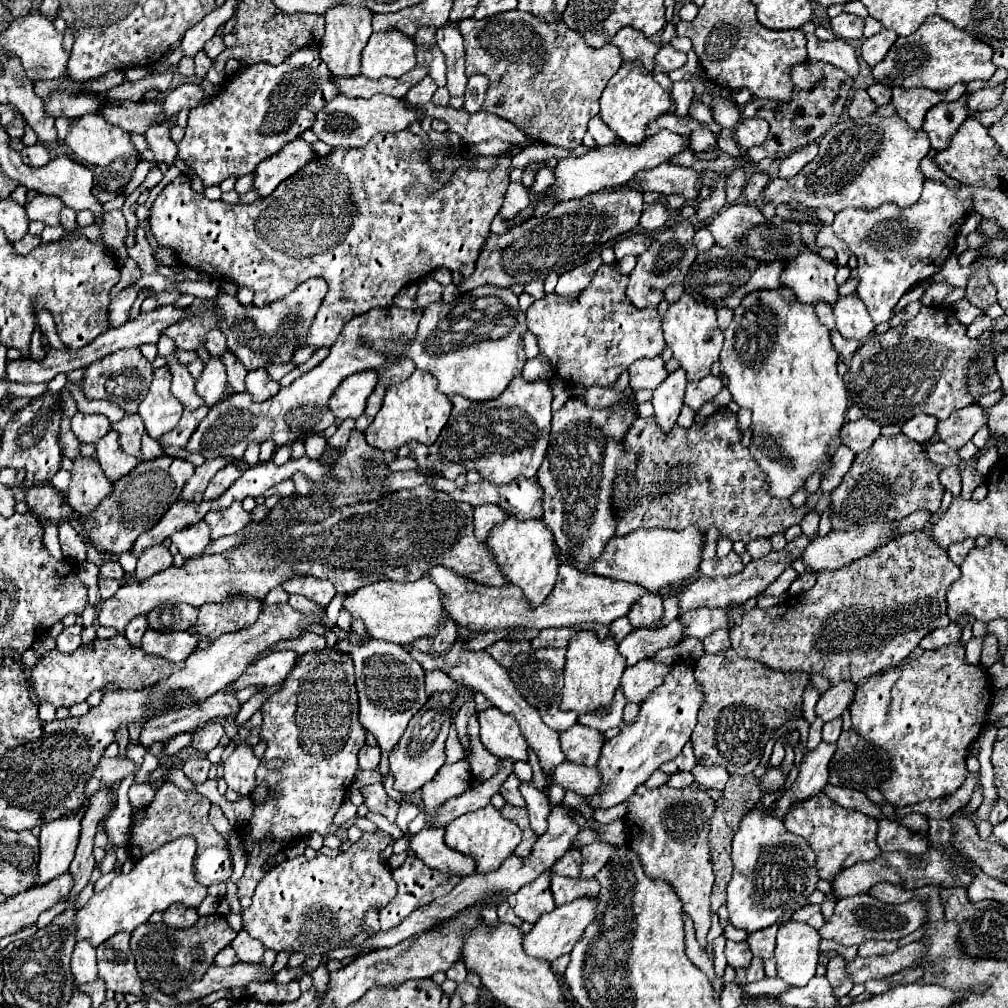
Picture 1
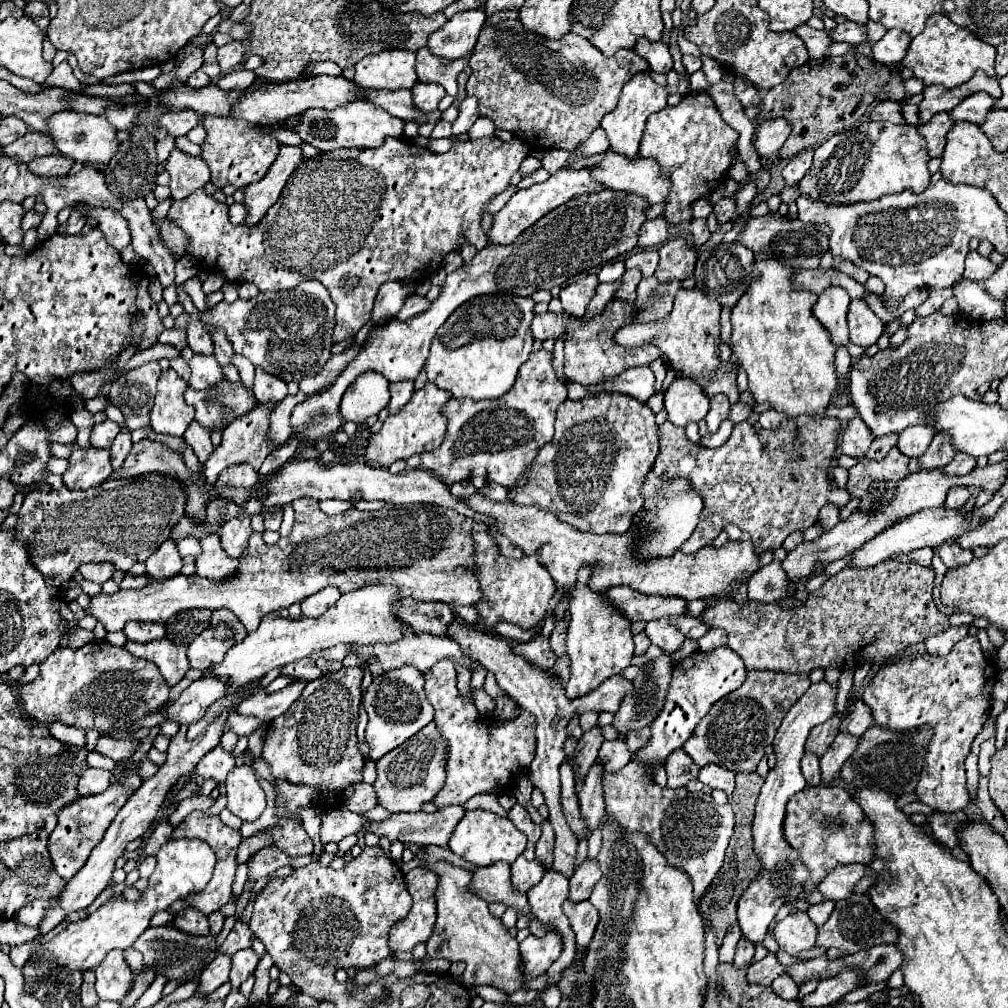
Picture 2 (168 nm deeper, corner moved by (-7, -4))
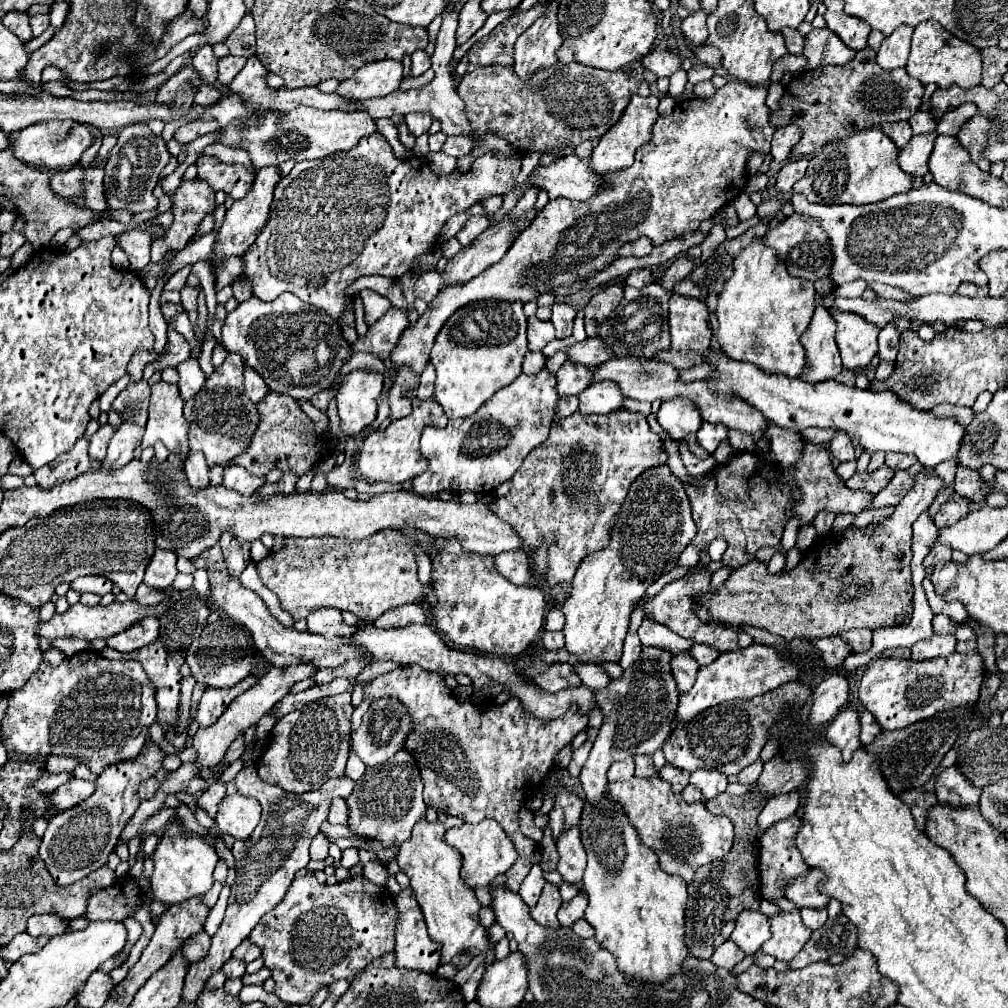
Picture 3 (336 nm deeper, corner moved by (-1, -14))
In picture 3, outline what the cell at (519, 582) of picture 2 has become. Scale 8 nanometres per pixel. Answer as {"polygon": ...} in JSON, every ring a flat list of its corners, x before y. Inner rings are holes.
{"polygon":[[441,550,431,564,431,586,437,596,437,604,431,608,435,630,443,632,457,648,495,656,519,656,531,646,543,628,547,608,539,588,511,584,497,572,490,555]]}

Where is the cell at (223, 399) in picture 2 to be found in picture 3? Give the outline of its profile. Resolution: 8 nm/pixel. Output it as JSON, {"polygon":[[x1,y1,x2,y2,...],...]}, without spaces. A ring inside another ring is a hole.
{"polygon":[[229,352,225,362,207,376,205,386,185,402,185,418,191,422,189,428,189,450,203,452,209,466,229,466,233,456,241,456,249,448,249,440,259,424,257,406,243,392,243,358,237,352]]}

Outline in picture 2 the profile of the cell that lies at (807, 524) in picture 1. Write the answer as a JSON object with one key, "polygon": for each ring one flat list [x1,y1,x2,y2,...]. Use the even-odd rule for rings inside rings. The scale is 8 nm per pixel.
{"polygon":[[823,506,819,512,819,524,823,530,831,530,839,522,839,508,837,506]]}

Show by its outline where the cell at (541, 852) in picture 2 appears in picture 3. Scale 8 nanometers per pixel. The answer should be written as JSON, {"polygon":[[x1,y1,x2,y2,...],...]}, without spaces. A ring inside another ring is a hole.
{"polygon":[[535,864,535,866,531,868,531,872,527,874,527,878,523,880,521,888,519,888,519,896,523,898,523,902,525,902,529,908,533,908,533,906,537,904,537,900,539,900,539,896,541,896,541,890,543,890,543,884,545,884,545,880,543,880,543,870,541,870,539,864]]}

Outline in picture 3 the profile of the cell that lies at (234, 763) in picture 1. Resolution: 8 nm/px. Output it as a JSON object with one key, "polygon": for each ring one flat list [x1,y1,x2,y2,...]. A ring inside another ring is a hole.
{"polygon":[[235,794,223,798,215,822,223,834,233,836,235,840,247,840,259,824,259,816,261,804,257,804,257,800]]}

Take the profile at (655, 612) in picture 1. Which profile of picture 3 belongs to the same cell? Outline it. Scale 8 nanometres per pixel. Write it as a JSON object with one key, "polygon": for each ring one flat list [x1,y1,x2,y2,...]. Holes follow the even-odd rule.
{"polygon":[[679,652,673,656,671,660,671,668,673,668,673,676,677,680,677,688,681,694,689,692,693,680,697,678,697,668,699,664,687,654,687,652]]}

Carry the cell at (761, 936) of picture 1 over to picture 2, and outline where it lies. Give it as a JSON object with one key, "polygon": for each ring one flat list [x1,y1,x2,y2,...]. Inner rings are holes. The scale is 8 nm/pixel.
{"polygon":[[781,974,773,984,771,984,771,990,785,998,785,1000,795,1000,797,998,797,992,799,992,799,986,793,982,793,978,789,974]]}

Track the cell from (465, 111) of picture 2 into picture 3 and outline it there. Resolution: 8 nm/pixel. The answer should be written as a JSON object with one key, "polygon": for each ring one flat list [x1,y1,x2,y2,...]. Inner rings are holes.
{"polygon":[[449,136,447,142,443,144,441,152,459,160,459,158,467,156,471,152,471,148,473,148,473,140,469,140,467,136]]}

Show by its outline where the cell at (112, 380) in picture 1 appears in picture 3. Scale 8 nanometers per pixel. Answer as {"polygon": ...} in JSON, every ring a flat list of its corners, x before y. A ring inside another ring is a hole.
{"polygon":[[139,380,135,384,127,384,127,388,121,390,119,396,115,398,113,410,125,422,133,422,137,426,145,426,149,396,151,396,151,388,149,388,149,384,145,380]]}

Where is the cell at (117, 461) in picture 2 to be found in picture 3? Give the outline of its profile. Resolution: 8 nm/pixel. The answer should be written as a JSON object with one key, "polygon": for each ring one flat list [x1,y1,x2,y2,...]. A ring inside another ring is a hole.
{"polygon":[[123,422,111,442,109,442,109,450,107,450,107,456,103,460,103,466,105,468,121,468,125,464,129,464,133,460,133,450,141,444,143,440,143,428,135,426,135,424,129,424,129,422]]}

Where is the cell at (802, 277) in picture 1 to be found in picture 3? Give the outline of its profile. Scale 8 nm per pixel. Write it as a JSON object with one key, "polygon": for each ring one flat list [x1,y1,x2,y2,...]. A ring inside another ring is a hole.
{"polygon":[[823,304,815,308,813,322,809,330,803,334,803,346,807,356,807,366,803,370,801,380,805,382,821,382,835,378,841,370,841,356,835,344,835,320,827,312]]}

